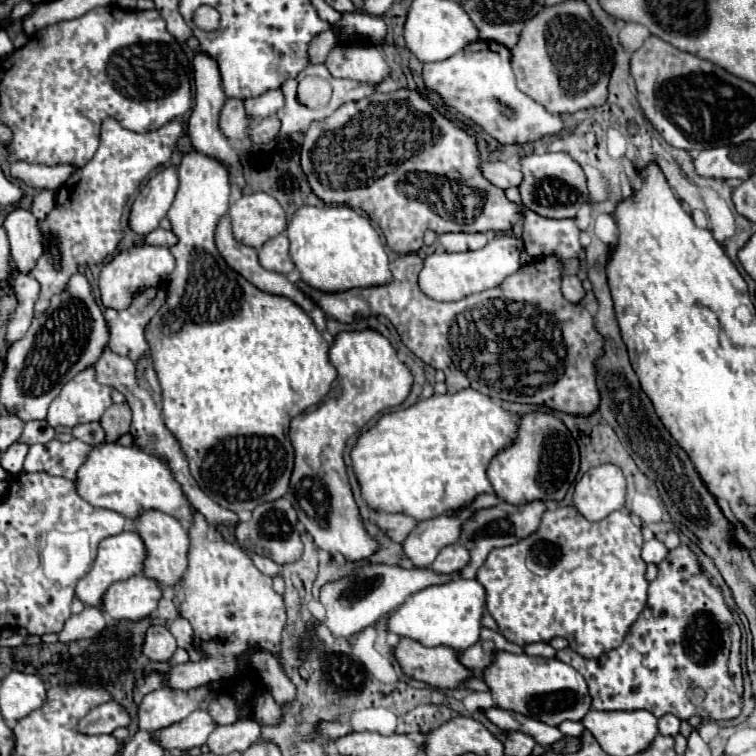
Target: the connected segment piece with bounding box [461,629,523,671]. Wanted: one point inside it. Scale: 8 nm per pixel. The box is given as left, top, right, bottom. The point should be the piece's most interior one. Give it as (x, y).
(482, 654)

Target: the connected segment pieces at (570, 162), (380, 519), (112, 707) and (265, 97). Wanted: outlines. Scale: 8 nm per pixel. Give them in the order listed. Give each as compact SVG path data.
M533 153L521 159L521 169L523 169L523 183L519 187L521 191L521 199L525 203L527 209L535 211L541 217L549 217L549 219L575 219L577 211L581 209L581 205L585 205L589 201L589 189L587 189L587 177L585 171L581 169L581 165L567 153Z
M375 513L375 523L393 539L403 543L407 539L407 535L413 531L413 527L419 523L417 519L403 515L403 513Z
M115 701L103 703L89 711L77 725L77 731L83 735L101 735L111 733L117 727L129 725L129 713Z
M271 89L271 91L265 91L259 97L245 101L245 109L249 111L251 119L275 115L283 105L285 105L285 97L283 97L281 89Z

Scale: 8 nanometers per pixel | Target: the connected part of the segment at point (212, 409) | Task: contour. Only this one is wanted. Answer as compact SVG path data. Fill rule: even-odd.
M193 151L183 155L177 173L179 189L167 211L171 229L179 237L179 243L169 249L177 267L167 279L169 299L145 329L163 389L163 421L179 439L191 475L201 491L229 511L253 511L257 505L275 501L287 493L295 459L293 445L287 437L289 421L331 391L337 369L329 361L327 341L301 307L285 297L263 293L233 271L219 255L213 233L217 221L229 209L229 169Z

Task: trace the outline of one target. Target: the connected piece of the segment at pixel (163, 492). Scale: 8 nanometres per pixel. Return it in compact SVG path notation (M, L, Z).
M119 443L95 445L89 453L89 459L77 473L77 493L93 507L117 511L133 521L139 519L145 511L157 509L175 517L183 525L193 523L193 509L185 499L181 485L177 479L173 479L167 463L153 455L145 455L135 447L125 447Z

